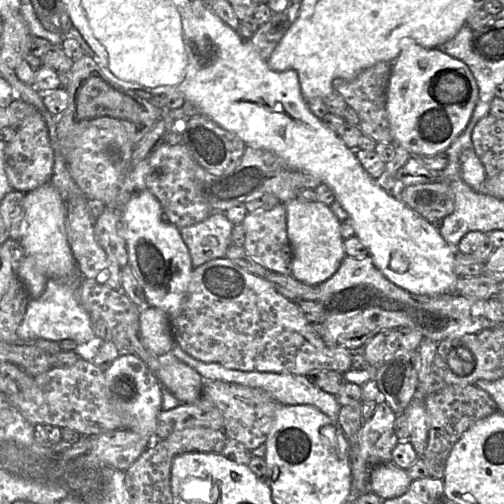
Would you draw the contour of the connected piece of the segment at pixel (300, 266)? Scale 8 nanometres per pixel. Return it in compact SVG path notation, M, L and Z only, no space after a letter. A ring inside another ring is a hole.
M295 198L285 204L287 234L292 249L292 277L308 285L319 285L329 279L344 259L344 238L340 232L340 220L329 206Z

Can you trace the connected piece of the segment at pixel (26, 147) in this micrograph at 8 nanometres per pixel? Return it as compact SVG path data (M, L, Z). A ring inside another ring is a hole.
M34 111L16 129L16 134L7 143L5 170L12 189L27 193L51 181L54 165L54 148L46 121L41 112Z

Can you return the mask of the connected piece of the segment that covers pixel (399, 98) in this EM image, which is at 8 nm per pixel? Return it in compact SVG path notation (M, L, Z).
M409 44L392 63L386 91L386 111L393 142L404 147L411 156L445 153L464 132L479 99L479 89L470 68L461 60L437 48Z

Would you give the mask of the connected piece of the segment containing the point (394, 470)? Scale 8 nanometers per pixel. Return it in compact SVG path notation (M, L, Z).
M388 462L371 470L368 486L369 491L384 500L401 496L408 490L411 482L406 470Z

